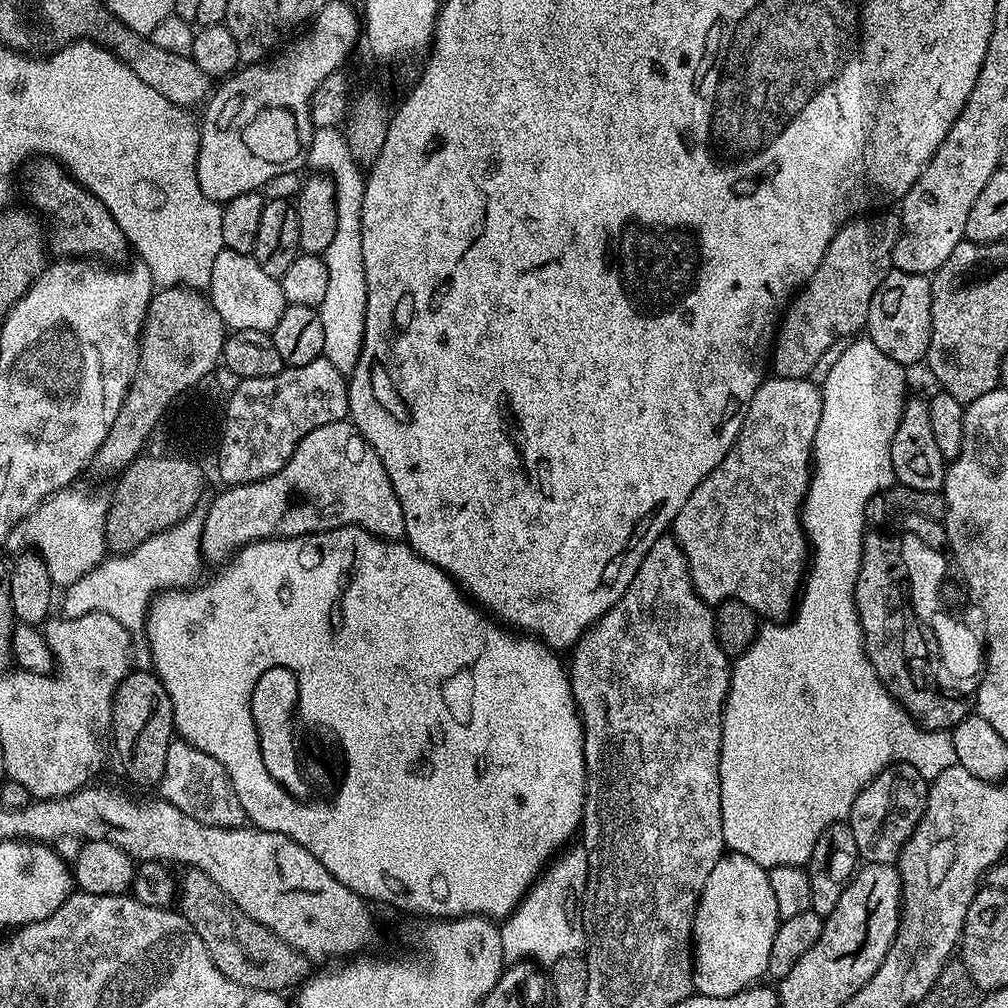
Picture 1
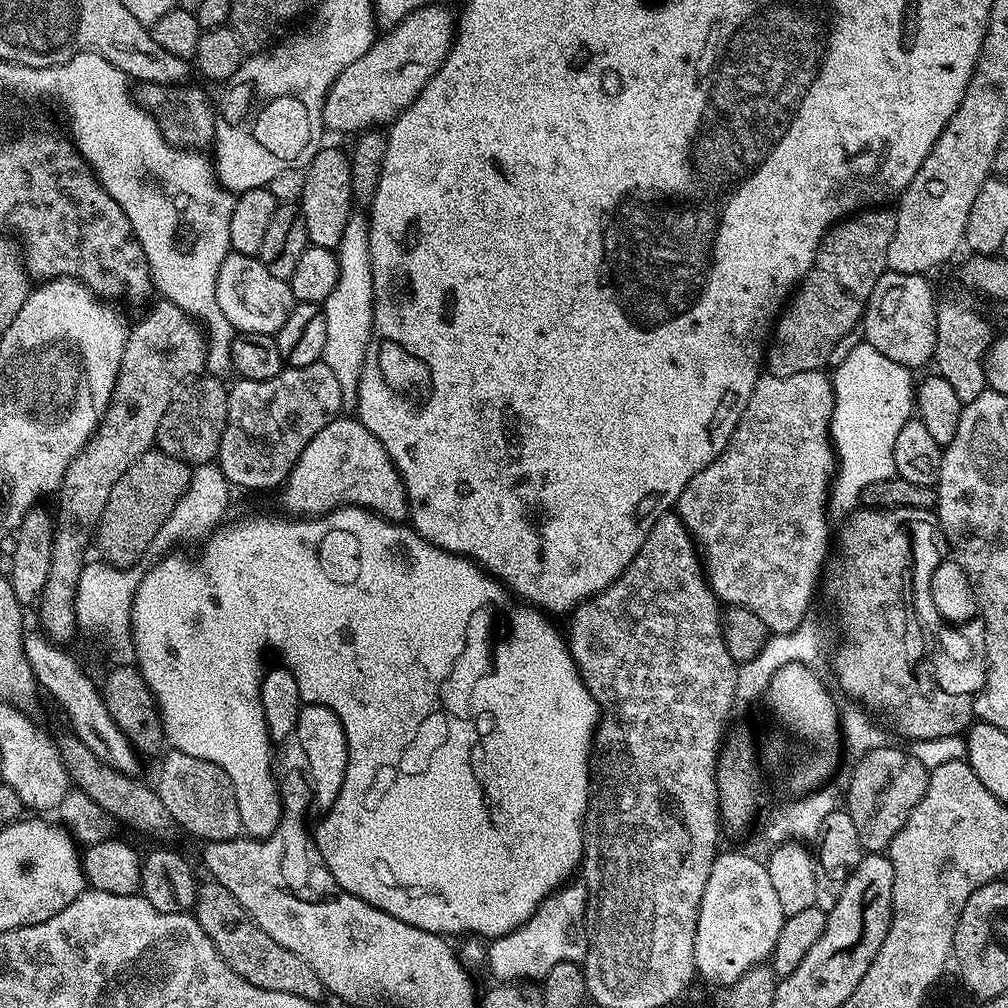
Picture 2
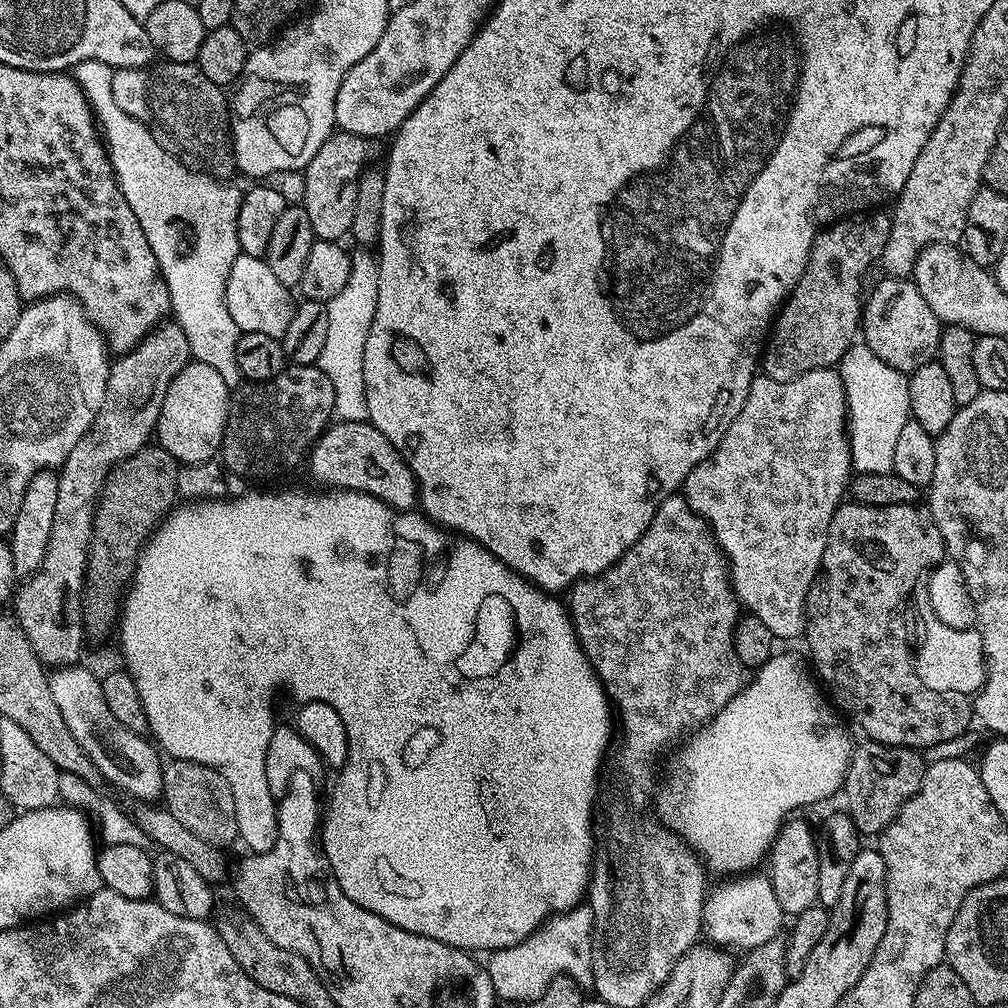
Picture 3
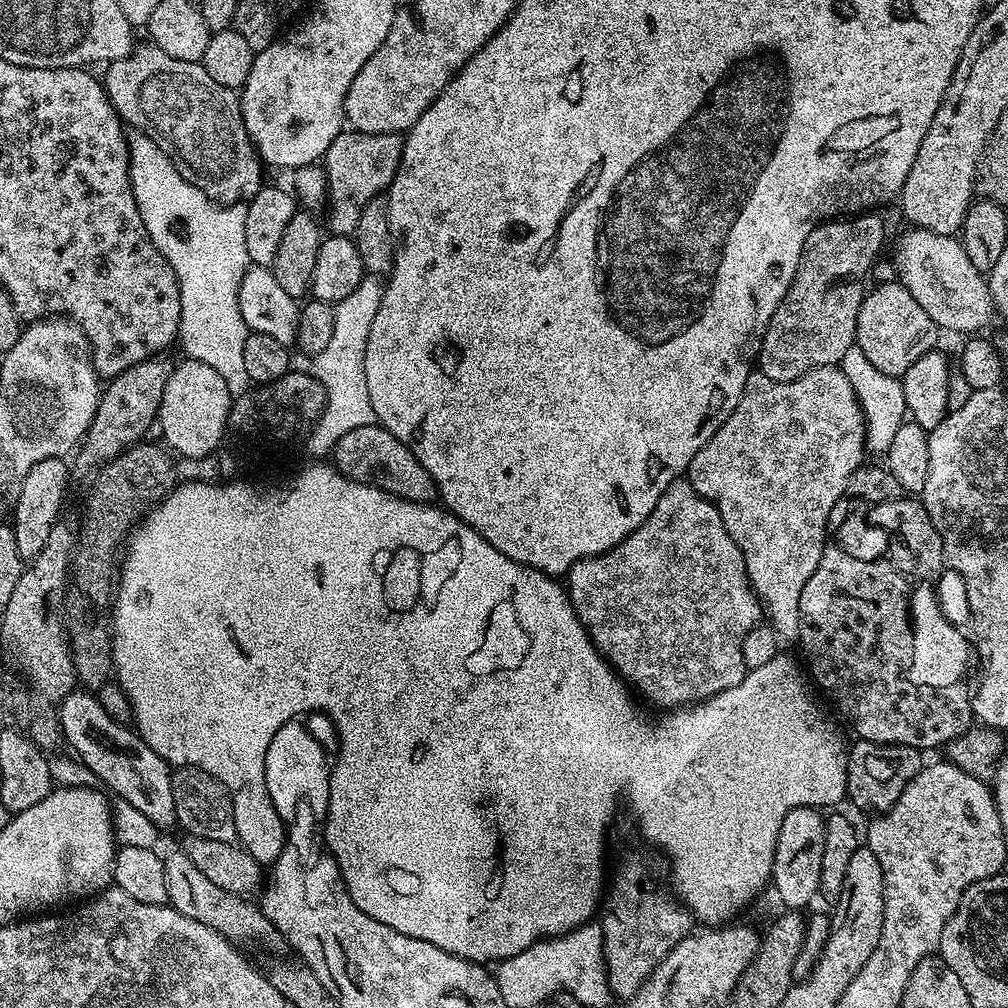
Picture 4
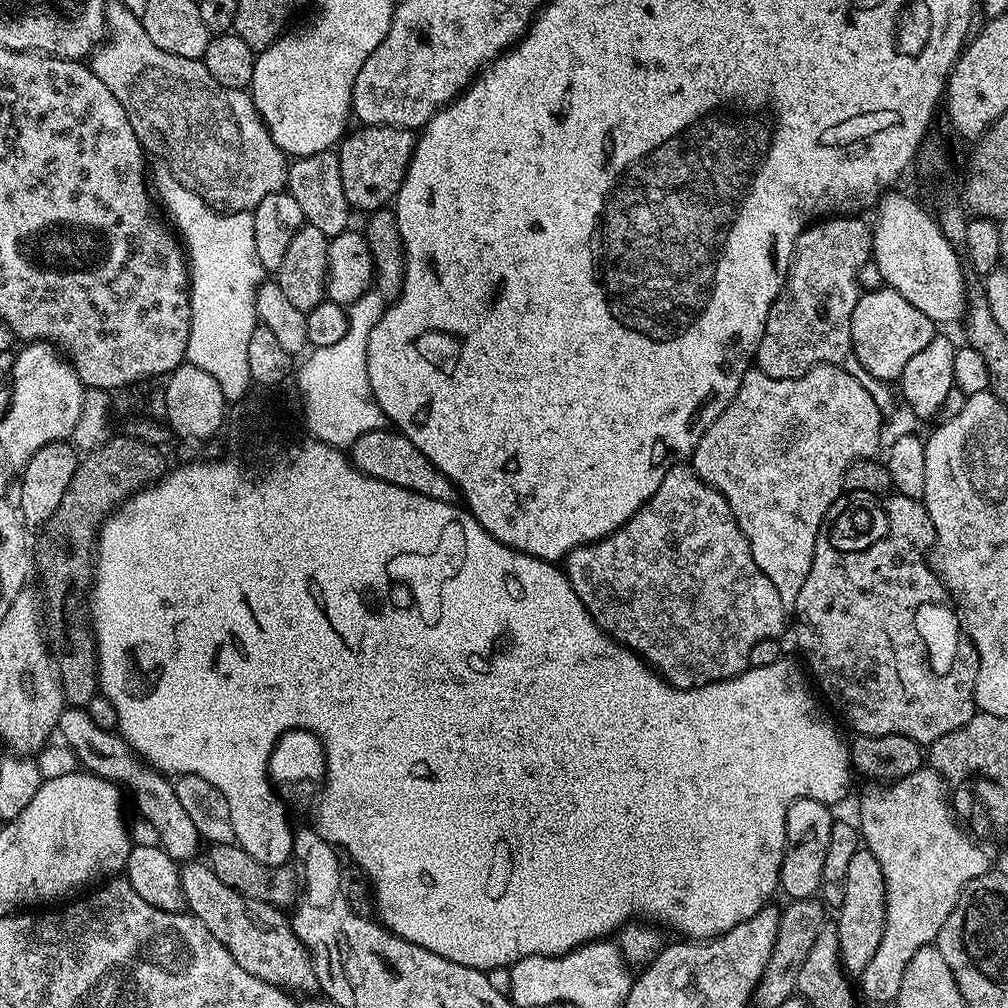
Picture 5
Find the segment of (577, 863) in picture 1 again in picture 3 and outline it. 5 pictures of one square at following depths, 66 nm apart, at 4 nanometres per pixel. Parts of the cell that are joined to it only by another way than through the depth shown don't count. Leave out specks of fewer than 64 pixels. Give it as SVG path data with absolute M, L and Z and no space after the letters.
M581 902L569 912L549 916L539 928L522 942L506 946L487 957L486 971L497 997L504 1000L539 1001L541 994L559 976L574 978L584 986L592 979L592 923L594 914L587 902Z

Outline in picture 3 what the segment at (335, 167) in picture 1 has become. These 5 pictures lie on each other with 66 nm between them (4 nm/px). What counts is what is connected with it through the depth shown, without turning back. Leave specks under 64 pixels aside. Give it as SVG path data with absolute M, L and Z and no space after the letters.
M360 246L351 253L350 279L332 300L327 301L328 325L326 326L326 346L322 346L322 354L318 367L330 378L334 385L334 416L337 421L365 422L368 418L366 410L366 378L364 377L364 355L366 354L366 338L370 334L370 326L374 322L374 310L378 306L378 266L377 257L372 256L367 247Z

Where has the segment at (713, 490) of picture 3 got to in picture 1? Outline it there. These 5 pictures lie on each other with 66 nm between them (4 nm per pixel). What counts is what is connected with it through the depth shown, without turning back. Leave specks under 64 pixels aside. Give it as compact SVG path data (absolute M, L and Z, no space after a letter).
M773 375L764 379L743 411L744 421L726 458L710 470L694 494L686 498L686 506L672 519L670 532L686 558L694 590L709 606L721 604L723 600L737 600L750 606L757 617L772 622L793 615L810 560L800 513L812 478L814 434L818 434L818 418L822 418L820 389L821 385L813 384L808 378Z

